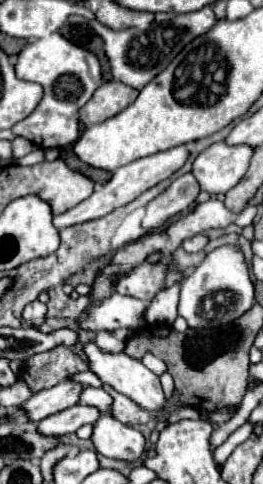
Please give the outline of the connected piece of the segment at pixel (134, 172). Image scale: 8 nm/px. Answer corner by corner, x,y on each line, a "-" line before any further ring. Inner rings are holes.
180,145
180,147
172,147
168,151
160,151
160,153
154,153
154,155
148,155
148,157
142,157
142,159
136,159
120,169
116,169
110,177
108,183
104,183
100,189
98,189
98,195
90,195
84,203
78,203
76,207
56,215
52,219
52,225
60,231
60,229
66,229
66,227
72,227
72,225
78,225
78,223
84,223
84,221
90,221
90,219
100,219
104,215
108,215
110,211
122,207
122,205
128,205
130,201
134,201
140,193
144,193
146,189
154,187
156,183
168,179
174,171
178,171
184,161
188,159
188,149
186,145

